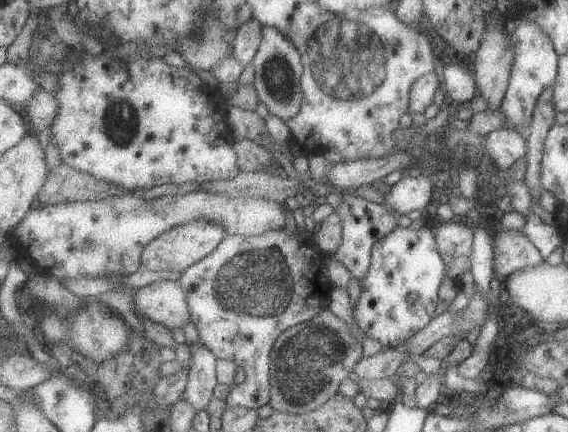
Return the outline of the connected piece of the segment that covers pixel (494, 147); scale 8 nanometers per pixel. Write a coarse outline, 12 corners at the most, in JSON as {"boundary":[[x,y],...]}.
{"boundary":[[516,129],[483,139],[503,171],[528,155],[528,139]]}

